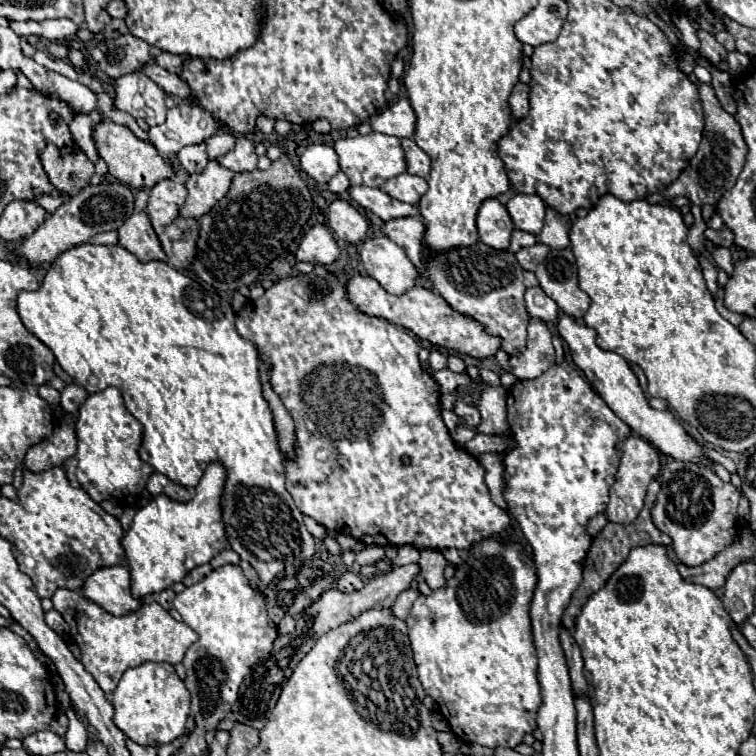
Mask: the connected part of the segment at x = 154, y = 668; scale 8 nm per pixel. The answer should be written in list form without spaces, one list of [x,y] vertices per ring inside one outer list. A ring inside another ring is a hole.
[[[145,662],[139,668],[131,668],[119,680],[113,692],[111,704],[115,708],[117,728],[141,746],[161,746],[185,734],[189,718],[189,690],[167,662]]]

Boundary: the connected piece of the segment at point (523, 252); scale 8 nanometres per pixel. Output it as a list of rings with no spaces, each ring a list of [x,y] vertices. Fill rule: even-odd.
[[[537,242],[537,244],[531,246],[531,248],[521,248],[515,256],[517,256],[519,264],[523,266],[523,270],[535,270],[537,264],[547,256],[547,252],[549,252],[549,246]]]

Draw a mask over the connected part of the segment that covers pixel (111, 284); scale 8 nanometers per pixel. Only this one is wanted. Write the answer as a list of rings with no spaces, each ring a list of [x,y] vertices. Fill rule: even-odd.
[[[79,244],[73,246],[67,252],[61,252],[49,266],[41,286],[33,292],[21,290],[17,296],[17,306],[19,306],[19,316],[25,324],[25,328],[35,334],[45,346],[51,348],[55,354],[57,362],[61,368],[75,378],[77,384],[81,384],[89,394],[95,394],[97,390],[105,390],[107,386],[115,386],[121,390],[125,398],[125,406],[129,412],[143,424],[143,444],[139,450],[139,456],[151,464],[157,472],[165,474],[173,482],[193,488],[199,484],[205,468],[213,460],[221,460],[227,466],[227,482],[225,482],[225,494],[223,494],[223,522],[227,524],[227,540],[229,546],[243,558],[247,560],[263,580],[263,584],[269,584],[279,570],[283,570],[289,564],[309,560],[315,554],[315,538],[307,532],[303,524],[303,514],[295,506],[291,494],[285,488],[285,468],[283,468],[283,456],[277,448],[277,432],[273,424],[273,414],[267,406],[267,400],[263,398],[261,392],[261,382],[259,382],[259,352],[257,346],[245,338],[241,338],[235,330],[235,312],[227,300],[223,300],[217,292],[205,290],[197,280],[185,276],[183,272],[175,270],[167,262],[151,260],[151,262],[139,262],[129,250],[123,246],[101,246],[101,244]]]

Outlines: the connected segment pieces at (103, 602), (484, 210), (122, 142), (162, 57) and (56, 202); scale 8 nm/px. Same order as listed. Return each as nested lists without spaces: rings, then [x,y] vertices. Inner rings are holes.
[[[123,564],[93,572],[85,580],[81,594],[115,616],[135,612],[143,604],[143,598],[135,598],[131,594],[131,572]]]
[[[487,198],[477,212],[479,240],[497,250],[509,248],[513,222],[507,208],[497,198]]]
[[[103,120],[95,126],[95,142],[99,156],[107,162],[109,174],[121,182],[127,182],[133,188],[151,188],[163,178],[175,178],[175,168],[163,158],[151,142],[139,140],[127,126],[119,126],[111,120]]]
[[[161,52],[157,56],[157,64],[173,74],[181,74],[181,68],[183,68],[183,56],[179,54],[169,54],[169,52]]]
[[[43,194],[41,198],[37,198],[37,204],[41,204],[49,214],[53,214],[61,204],[69,201],[70,199],[71,197],[68,195],[53,197],[49,196],[49,194]]]

